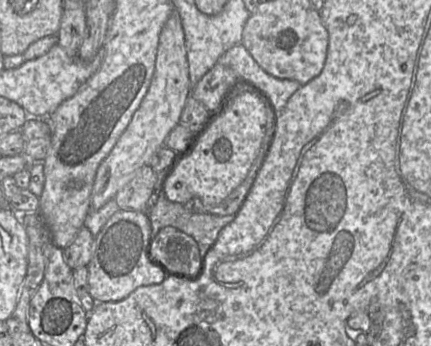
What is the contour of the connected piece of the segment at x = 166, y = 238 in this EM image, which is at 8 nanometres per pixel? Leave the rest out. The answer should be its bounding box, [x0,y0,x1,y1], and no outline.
[147,190,235,278]

